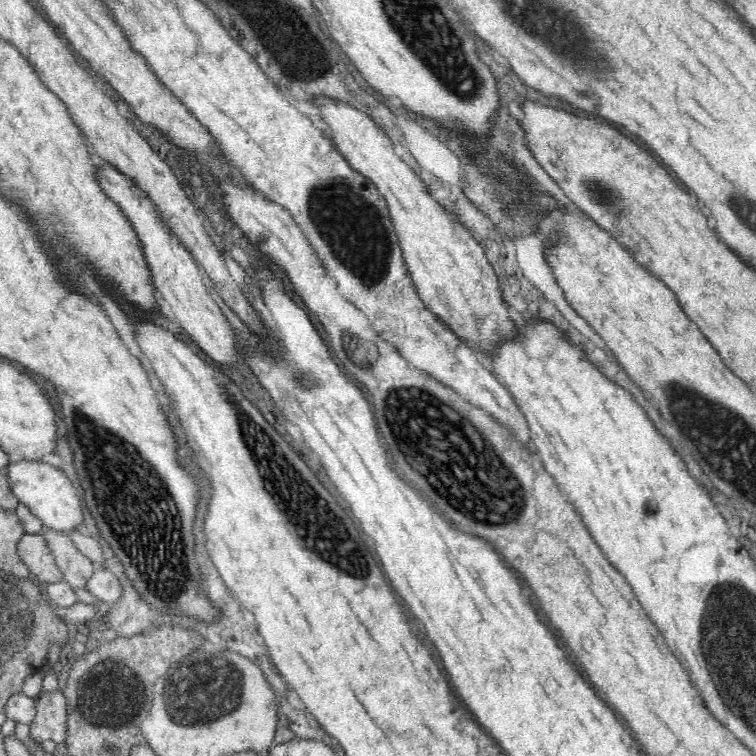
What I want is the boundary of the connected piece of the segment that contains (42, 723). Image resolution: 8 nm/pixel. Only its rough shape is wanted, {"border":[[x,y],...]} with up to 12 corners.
{"border":[[62,691],[36,700],[34,742],[64,743],[67,700]]}

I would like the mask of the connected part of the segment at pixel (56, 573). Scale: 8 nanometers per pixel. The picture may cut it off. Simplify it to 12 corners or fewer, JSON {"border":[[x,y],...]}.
{"border":[[24,534],[15,555],[43,584],[64,580],[42,534]]}

